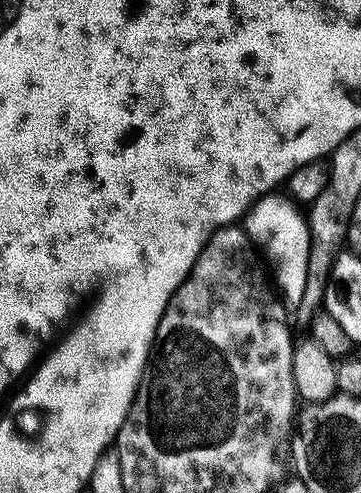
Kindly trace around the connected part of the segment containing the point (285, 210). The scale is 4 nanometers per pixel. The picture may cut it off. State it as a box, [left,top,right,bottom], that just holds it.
[244,191,310,311]

